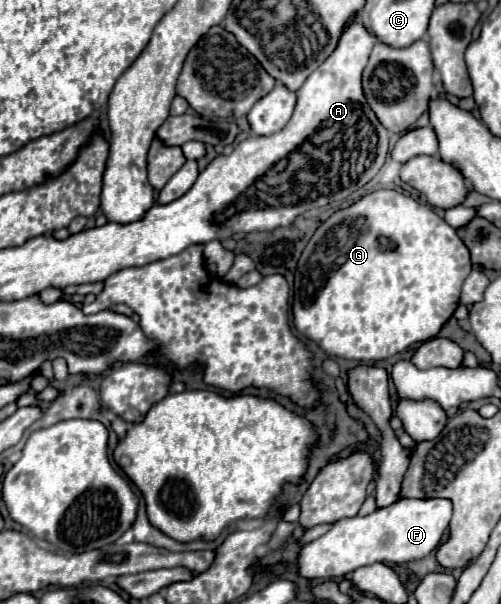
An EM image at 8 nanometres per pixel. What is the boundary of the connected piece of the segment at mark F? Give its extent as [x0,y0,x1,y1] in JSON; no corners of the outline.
[298,498,452,580]

